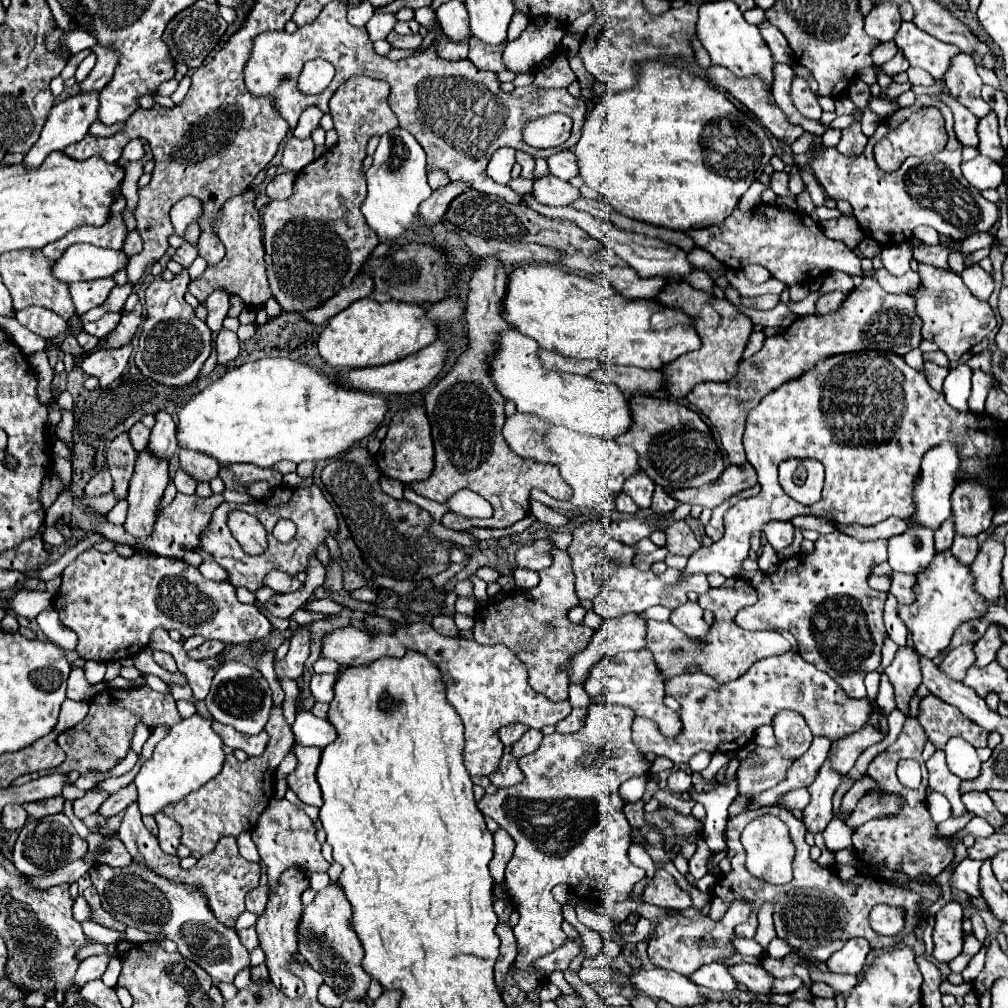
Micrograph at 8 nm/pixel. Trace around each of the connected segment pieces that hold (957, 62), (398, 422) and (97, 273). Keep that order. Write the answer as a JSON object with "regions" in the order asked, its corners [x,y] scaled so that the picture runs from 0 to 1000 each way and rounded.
{"regions":[[[[950,53],[944,57],[944,64],[937,74],[937,82],[944,96],[960,106],[968,116],[976,116],[982,110],[982,104],[972,94],[974,78],[960,53]]],[[[407,404],[403,408],[395,408],[389,418],[383,436],[379,438],[377,447],[373,449],[373,457],[377,467],[383,473],[395,475],[399,479],[413,479],[423,477],[431,465],[431,439],[427,432],[427,418],[423,414],[423,404]]],[[[73,241],[62,251],[60,257],[52,261],[52,275],[63,281],[99,277],[123,267],[125,259],[127,255],[121,249]]]]}

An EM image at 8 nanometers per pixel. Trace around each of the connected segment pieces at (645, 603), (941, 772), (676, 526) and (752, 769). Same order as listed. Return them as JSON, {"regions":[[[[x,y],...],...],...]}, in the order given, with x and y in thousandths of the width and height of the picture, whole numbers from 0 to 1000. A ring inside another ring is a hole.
{"regions":[[[[601,559],[599,563],[601,563],[603,576],[589,594],[589,606],[598,615],[615,612],[621,608],[637,608],[643,602],[651,600],[659,601],[667,606],[681,598],[683,586],[690,586],[694,590],[704,584],[700,570],[687,570],[679,574],[679,578],[675,578],[675,564],[661,564],[657,570],[651,570],[647,566],[635,566],[629,561],[613,563],[611,559]],[[671,576],[675,578],[675,582],[671,582]]],[[[929,745],[919,755],[919,761],[921,761],[921,767],[923,767],[923,781],[927,785],[935,787],[942,795],[944,811],[956,811],[960,807],[960,803],[952,795],[952,777],[954,777],[954,773],[940,763],[937,745]]],[[[679,515],[675,517],[667,517],[659,529],[663,531],[661,533],[661,545],[669,551],[679,551],[679,553],[685,553],[687,547],[692,547],[694,545],[694,537],[688,533],[687,525],[681,521]]],[[[772,705],[766,713],[766,721],[770,727],[772,741],[760,743],[760,741],[750,741],[738,755],[734,755],[734,761],[730,765],[730,775],[732,775],[732,787],[740,791],[750,791],[760,783],[770,781],[774,775],[780,773],[782,763],[802,745],[806,737],[806,725],[800,719],[798,711],[790,705]]]]}

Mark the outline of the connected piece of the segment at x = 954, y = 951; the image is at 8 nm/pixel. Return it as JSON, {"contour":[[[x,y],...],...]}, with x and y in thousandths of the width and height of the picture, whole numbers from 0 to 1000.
{"contour":[[[940,896],[929,906],[925,930],[931,953],[940,955],[954,945],[954,900],[950,896]]]}

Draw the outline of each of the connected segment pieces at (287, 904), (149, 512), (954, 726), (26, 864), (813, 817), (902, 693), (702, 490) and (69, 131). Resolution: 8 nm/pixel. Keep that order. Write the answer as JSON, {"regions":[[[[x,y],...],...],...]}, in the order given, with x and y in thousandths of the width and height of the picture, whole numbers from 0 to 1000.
{"regions":[[[[286,864],[286,868],[282,868],[282,872],[278,872],[278,884],[274,884],[274,888],[268,886],[266,900],[254,914],[254,924],[256,924],[258,939],[264,945],[264,959],[268,963],[268,971],[286,991],[298,991],[302,987],[302,975],[298,973],[298,969],[288,965],[288,957],[294,953],[296,918],[298,918],[300,904],[302,904],[298,888],[306,880],[308,878],[304,876],[302,868],[298,868],[298,864]]],[[[139,447],[139,455],[135,461],[135,471],[131,473],[127,485],[127,513],[123,517],[123,525],[135,533],[147,533],[151,529],[151,519],[155,517],[155,503],[163,491],[167,481],[167,459],[157,459],[147,451],[147,447]]],[[[925,688],[913,695],[911,713],[929,743],[937,743],[942,731],[954,731],[966,741],[978,741],[976,723],[954,711],[948,701],[940,699]]],[[[56,807],[42,813],[28,813],[28,816],[20,822],[18,832],[14,836],[12,854],[20,866],[30,870],[44,870],[50,868],[56,860],[63,860],[63,856],[79,852],[85,844],[87,836],[75,826],[71,814],[63,807]]],[[[823,749],[813,761],[810,773],[800,781],[804,787],[804,799],[798,803],[798,818],[804,826],[812,826],[819,822],[825,813],[825,793],[831,781],[835,779],[835,767],[823,761]]],[[[893,642],[887,656],[877,664],[889,684],[889,701],[901,709],[901,697],[911,680],[915,678],[911,650],[903,642]]],[[[740,457],[736,463],[724,461],[718,465],[718,469],[696,483],[687,483],[687,485],[677,485],[677,487],[667,487],[667,493],[673,495],[675,499],[685,499],[685,501],[696,501],[702,505],[712,503],[718,495],[732,491],[734,487],[748,483],[750,477],[750,467],[748,463]]],[[[85,90],[85,92],[79,92],[75,96],[69,96],[65,100],[60,100],[56,102],[52,108],[50,108],[50,114],[46,118],[46,124],[44,124],[44,132],[40,132],[40,138],[32,144],[32,148],[26,152],[24,156],[24,166],[26,168],[36,168],[40,166],[40,162],[54,150],[63,150],[67,144],[71,142],[77,142],[79,138],[85,136],[89,124],[93,120],[97,120],[97,108],[99,108],[99,90]]]]}

